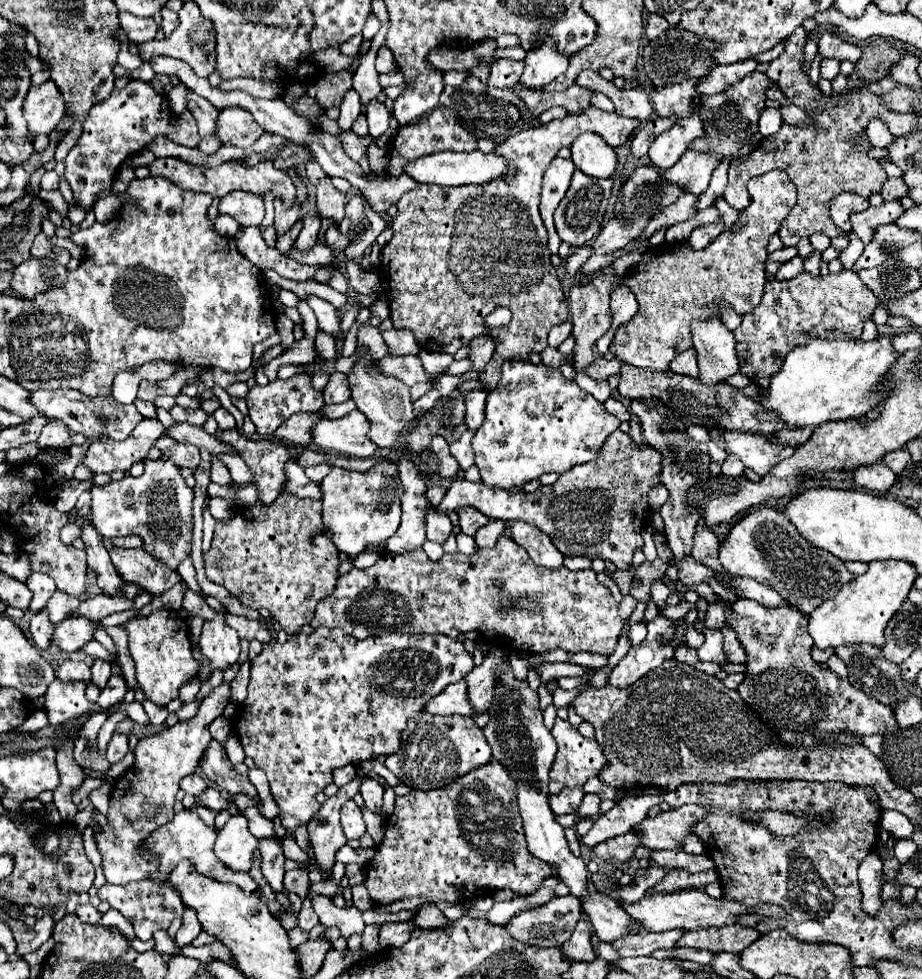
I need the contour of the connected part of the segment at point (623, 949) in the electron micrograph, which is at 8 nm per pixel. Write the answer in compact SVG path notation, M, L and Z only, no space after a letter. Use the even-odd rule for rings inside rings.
M672 929L672 931L662 931L662 933L628 935L620 941L616 941L614 949L618 951L620 957L652 955L656 949L674 949L682 935L684 935L684 929Z

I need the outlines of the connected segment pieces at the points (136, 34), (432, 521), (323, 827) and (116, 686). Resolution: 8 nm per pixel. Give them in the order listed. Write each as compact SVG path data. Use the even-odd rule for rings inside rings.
M118 13L120 19L120 27L126 31L130 41L136 43L144 43L144 41L152 41L156 37L156 23L150 17L136 17L132 13Z
M434 509L428 511L426 521L426 537L434 543L446 543L446 539L452 535L452 523L446 515L438 515Z
M354 779L352 783L340 787L338 795L326 799L318 811L318 817L312 817L308 825L308 835L314 847L318 869L324 873L324 881L328 881L330 871L336 863L336 851L346 845L346 837L340 825L340 807L346 799L352 799L356 795L360 781Z
M114 673L114 675L110 677L108 685L102 689L102 693L100 693L100 697L98 697L98 705L100 705L100 707L110 707L110 705L114 705L114 703L118 703L118 701L124 699L126 691L128 691L128 689L126 689L126 683L124 683L124 677L122 677L120 673Z

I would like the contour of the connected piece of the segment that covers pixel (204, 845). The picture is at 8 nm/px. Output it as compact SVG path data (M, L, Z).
M180 811L174 815L174 819L164 825L164 827L158 827L146 841L144 841L144 849L150 851L150 855L154 855L160 863L158 863L158 869L152 871L148 875L150 881L154 881L156 885L160 887L166 887L170 885L170 879L168 875L174 871L174 867L180 863L180 861L190 861L194 865L194 869L206 877L212 877L216 881L224 881L224 883L234 883L238 887L242 887L242 891L248 895L248 893L256 893L258 891L258 885L254 883L254 879L248 875L248 873L232 873L222 861L216 859L216 855L212 853L212 845L216 841L216 829L204 825L204 821L194 813L194 811Z

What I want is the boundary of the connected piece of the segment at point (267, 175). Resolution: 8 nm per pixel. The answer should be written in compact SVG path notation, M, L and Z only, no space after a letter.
M164 157L164 159L156 159L150 165L150 175L152 177L154 175L166 177L172 183L180 185L180 189L184 189L184 191L208 193L208 195L220 197L220 199L226 197L228 193L234 193L234 191L248 191L248 193L254 193L260 197L264 197L268 191L272 191L274 197L282 199L286 209L290 209L294 205L294 199L296 199L296 187L292 183L292 179L288 177L288 173L274 169L274 165L270 161L262 161L260 165L254 165L254 167L236 165L236 161L226 161L218 167L198 167L198 165L190 165L190 163L184 163L180 159L174 159L174 157Z

